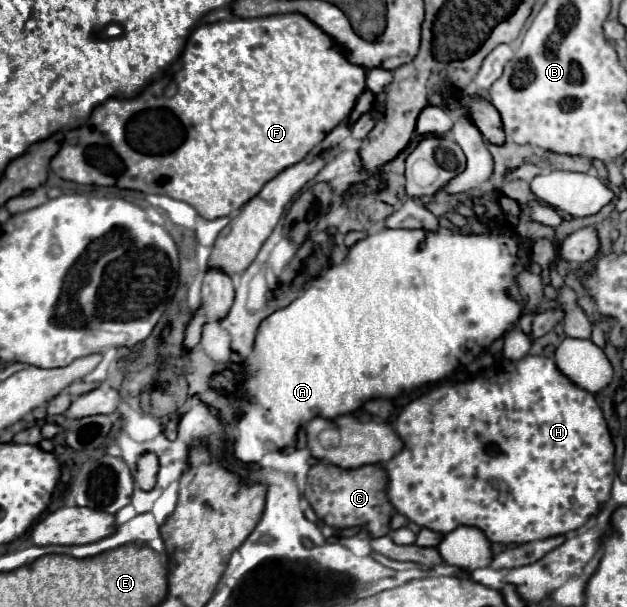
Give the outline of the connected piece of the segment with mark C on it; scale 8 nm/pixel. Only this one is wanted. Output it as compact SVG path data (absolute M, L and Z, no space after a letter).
M318 463L308 471L306 483L306 499L310 501L312 509L316 511L318 519L326 525L346 529L346 527L366 527L372 537L382 537L390 533L390 517L392 505L386 497L386 483L388 477L382 465L362 465L358 469L342 469L332 463Z

